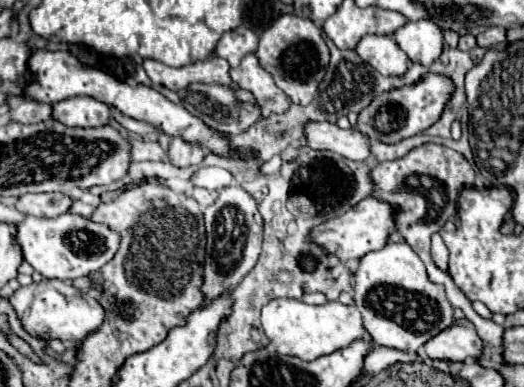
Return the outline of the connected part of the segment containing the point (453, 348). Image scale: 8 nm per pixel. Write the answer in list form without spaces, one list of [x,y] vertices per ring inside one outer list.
[[[460,319],[430,339],[424,351],[430,359],[464,361],[466,357],[478,357],[482,353],[482,339],[468,319]]]

